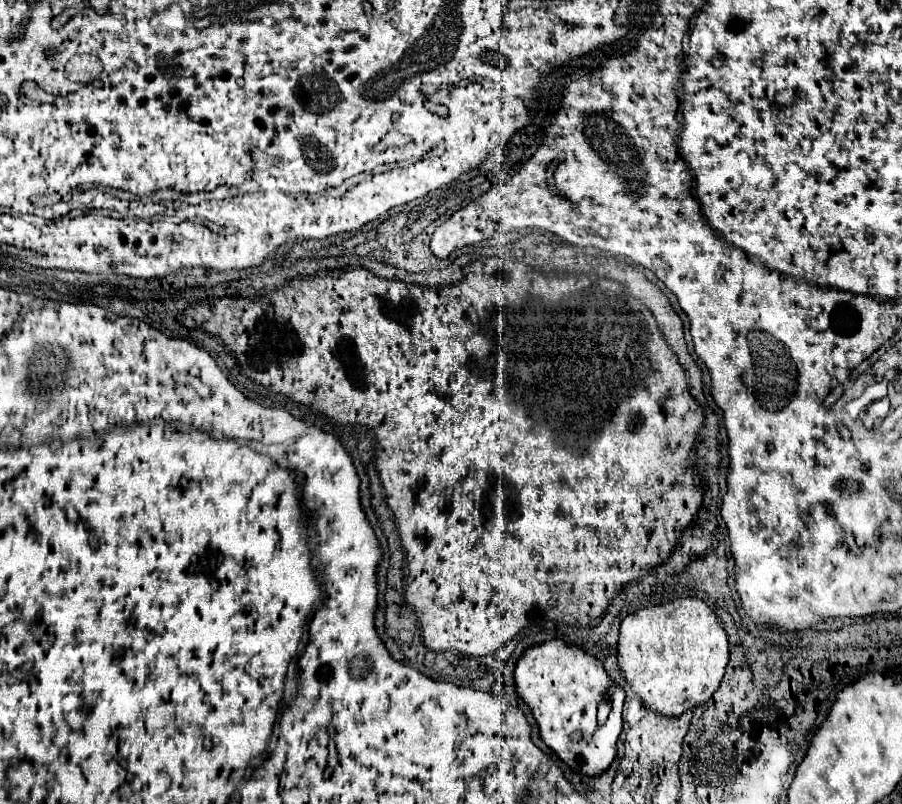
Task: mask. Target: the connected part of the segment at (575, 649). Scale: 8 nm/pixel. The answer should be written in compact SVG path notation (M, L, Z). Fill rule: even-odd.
M549 640L549 642L537 644L525 650L525 654L521 656L515 668L515 686L517 686L517 694L531 708L531 714L539 724L541 740L571 770L587 774L587 776L597 776L609 768L609 764L615 760L615 742L621 734L621 712L623 712L623 702L625 702L625 690L621 684L617 684L609 676L601 658L597 658L595 654L589 654L587 650L575 644L567 644L563 640ZM601 702L607 702L611 708L605 724L599 724L597 720L597 708Z

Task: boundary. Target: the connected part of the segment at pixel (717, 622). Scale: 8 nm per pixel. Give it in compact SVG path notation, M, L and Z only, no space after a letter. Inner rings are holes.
M673 596L659 604L639 608L627 614L621 622L619 666L625 674L625 680L641 696L643 704L659 714L681 716L685 710L691 710L707 702L719 688L727 662L729 662L729 640L723 628L723 620L697 596Z

